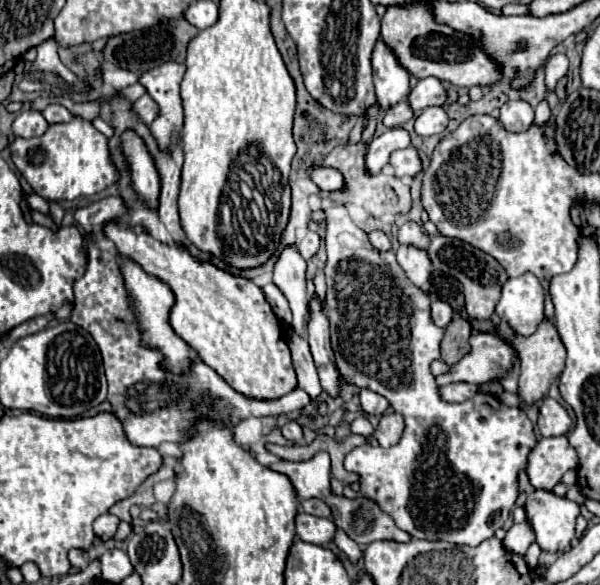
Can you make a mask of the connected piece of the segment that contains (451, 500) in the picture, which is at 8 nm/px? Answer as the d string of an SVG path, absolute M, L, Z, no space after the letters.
M345 206L327 208L325 214L325 312L331 322L331 346L337 368L347 384L385 396L393 410L405 418L405 432L395 446L379 448L363 444L347 454L345 468L359 474L359 494L373 500L411 538L479 546L505 524L517 502L517 474L527 468L529 452L537 444L533 422L521 408L509 408L499 398L483 392L477 392L465 402L445 402L429 368L439 358L439 344L445 334L443 328L433 324L431 296L407 278L393 250L381 252L371 246L367 234L353 224Z

